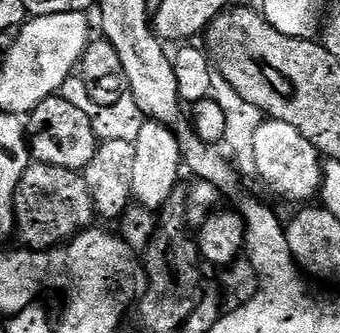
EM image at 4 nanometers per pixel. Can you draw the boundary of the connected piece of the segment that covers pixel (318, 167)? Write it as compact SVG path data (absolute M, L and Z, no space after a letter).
M263 119L262 125L256 130L254 149L256 150L256 170L259 181L263 180L264 183L279 188L284 195L291 196L294 200L306 200L302 202L313 201L310 199L313 196L315 199L319 195L322 187L324 160L318 149L312 146L312 142L308 142L308 138L304 138L304 134L300 134L300 130L296 130L296 126L288 126L288 122L279 120Z

